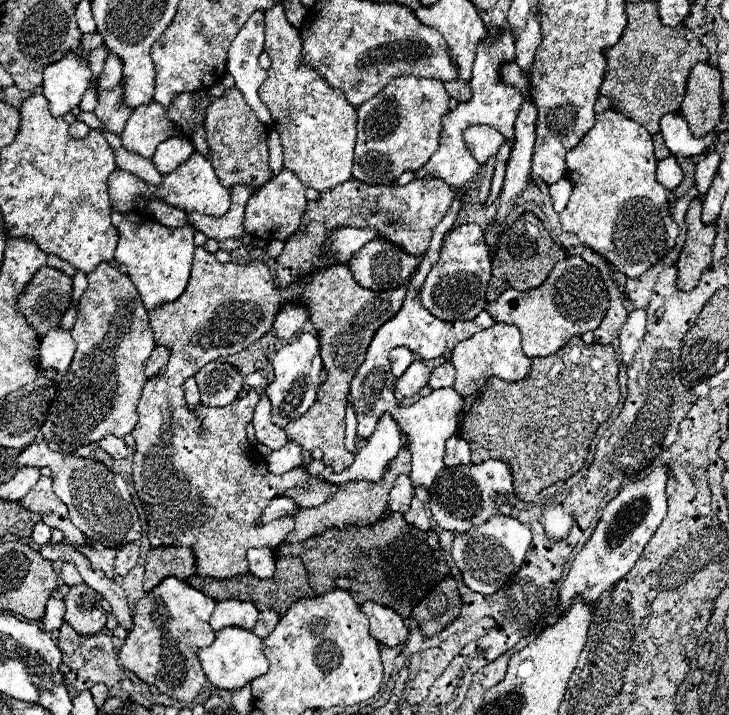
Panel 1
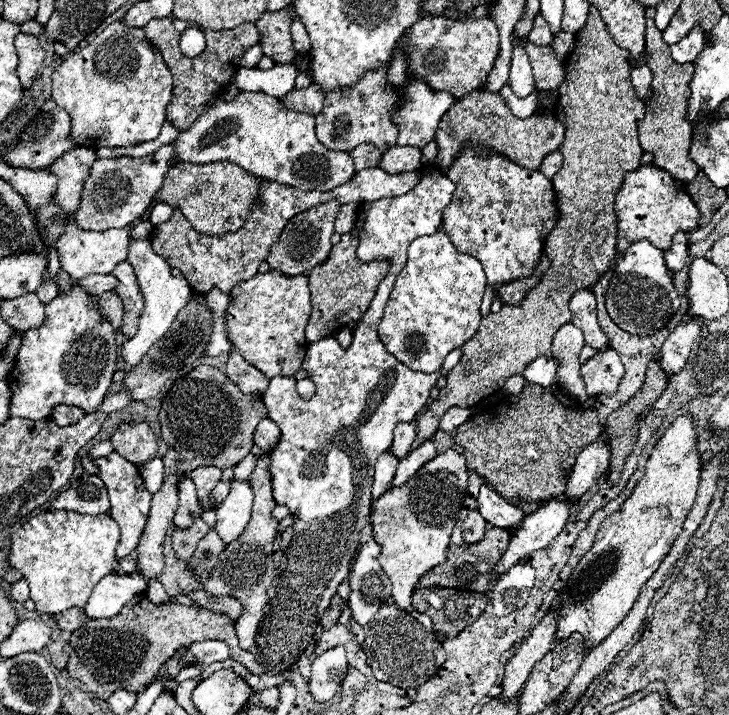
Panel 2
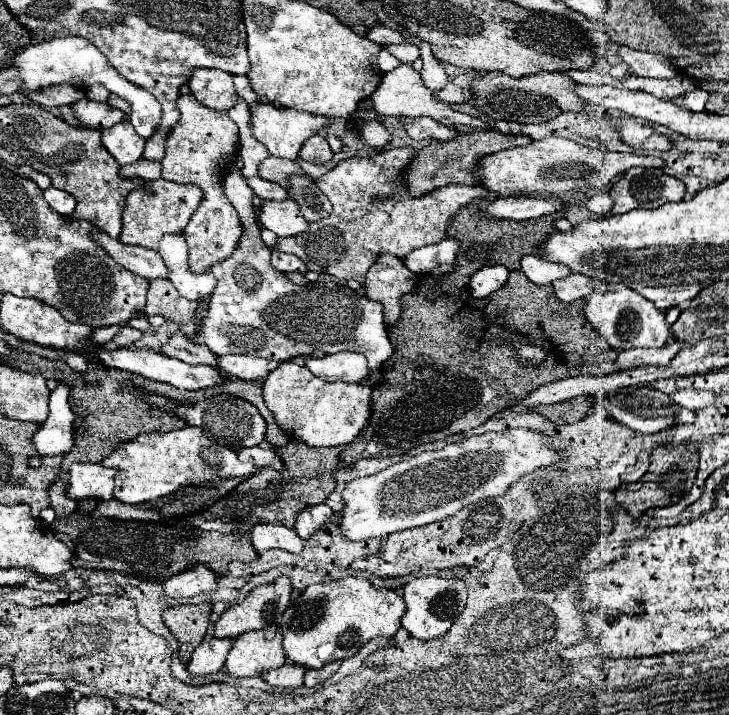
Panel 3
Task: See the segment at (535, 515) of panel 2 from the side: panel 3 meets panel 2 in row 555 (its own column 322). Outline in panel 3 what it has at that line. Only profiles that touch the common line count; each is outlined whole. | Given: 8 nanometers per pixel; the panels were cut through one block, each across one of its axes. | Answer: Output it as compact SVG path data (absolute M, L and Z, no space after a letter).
M316 504L316 506L312 506L312 508L308 508L308 510L304 510L304 512L298 514L298 518L296 518L296 528L294 528L294 530L300 534L302 540L308 540L308 538L312 538L316 532L326 530L326 524L328 524L328 520L330 520L332 514L334 514L334 512L332 512L330 506L326 506L326 504Z

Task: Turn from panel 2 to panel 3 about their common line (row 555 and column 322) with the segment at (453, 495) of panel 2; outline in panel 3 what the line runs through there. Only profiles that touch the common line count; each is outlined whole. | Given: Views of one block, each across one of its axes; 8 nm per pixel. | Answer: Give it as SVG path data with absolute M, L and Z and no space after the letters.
M282 362L272 370L264 380L262 396L268 410L274 414L278 428L288 438L296 438L308 446L350 444L362 436L372 418L372 386L324 382L296 362Z

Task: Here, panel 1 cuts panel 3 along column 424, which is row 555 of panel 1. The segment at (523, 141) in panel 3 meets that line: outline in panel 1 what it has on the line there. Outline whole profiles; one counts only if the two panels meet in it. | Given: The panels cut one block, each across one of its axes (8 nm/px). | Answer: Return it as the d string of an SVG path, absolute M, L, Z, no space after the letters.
M180 546L150 548L146 556L144 590L146 592L152 590L168 576L186 580L192 574L196 574L196 568L194 568L194 552L190 548L180 548Z

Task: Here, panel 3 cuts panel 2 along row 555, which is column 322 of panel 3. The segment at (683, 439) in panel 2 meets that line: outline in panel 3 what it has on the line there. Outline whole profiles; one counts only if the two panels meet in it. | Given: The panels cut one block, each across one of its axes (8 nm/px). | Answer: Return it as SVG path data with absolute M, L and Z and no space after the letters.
M348 576L346 580L336 580L336 582L328 582L328 584L314 584L314 586L308 586L304 592L294 594L288 610L282 616L280 628L284 634L284 652L286 652L288 662L292 662L292 664L300 664L308 670L322 668L328 662L346 660L346 658L358 654L358 650L366 642L370 642L372 638L378 638L378 636L392 638L396 634L396 630L400 628L402 616L404 616L402 596L396 590L374 588L364 578Z

